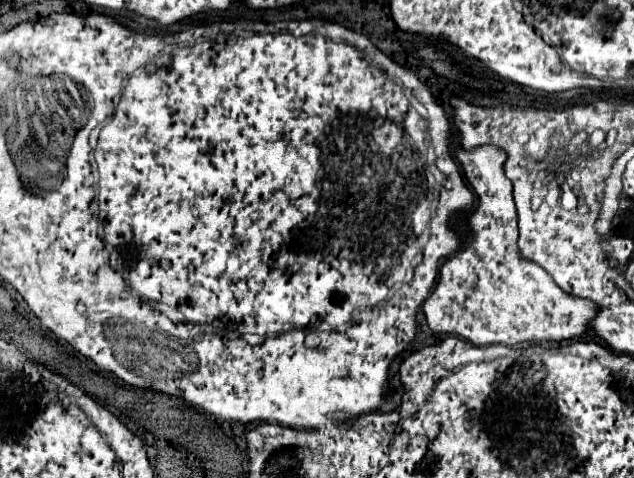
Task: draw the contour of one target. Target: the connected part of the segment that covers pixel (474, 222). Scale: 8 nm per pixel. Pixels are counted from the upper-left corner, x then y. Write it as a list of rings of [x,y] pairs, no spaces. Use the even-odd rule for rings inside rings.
[[[484,144],[474,150],[456,148],[456,158],[462,164],[462,172],[476,192],[476,206],[464,216],[466,228],[470,230],[460,250],[450,256],[438,270],[438,280],[432,294],[424,300],[422,312],[426,324],[436,334],[458,334],[476,346],[504,344],[516,346],[522,342],[562,342],[588,332],[600,312],[600,308],[586,298],[578,298],[560,290],[551,276],[538,264],[520,256],[518,248],[518,218],[512,198],[512,182],[504,176],[506,152],[494,144]]]

